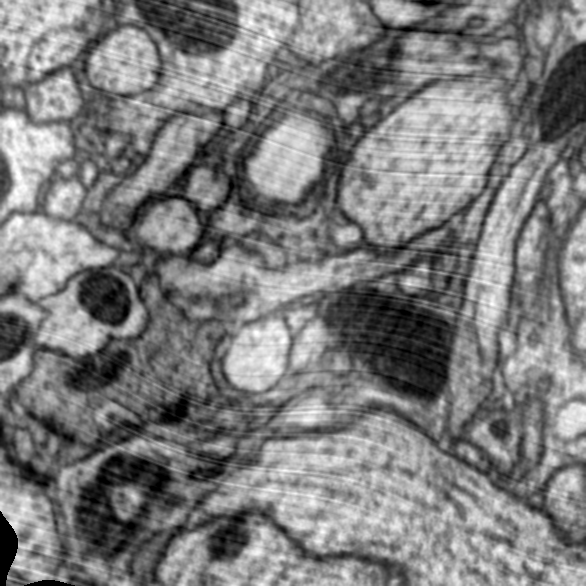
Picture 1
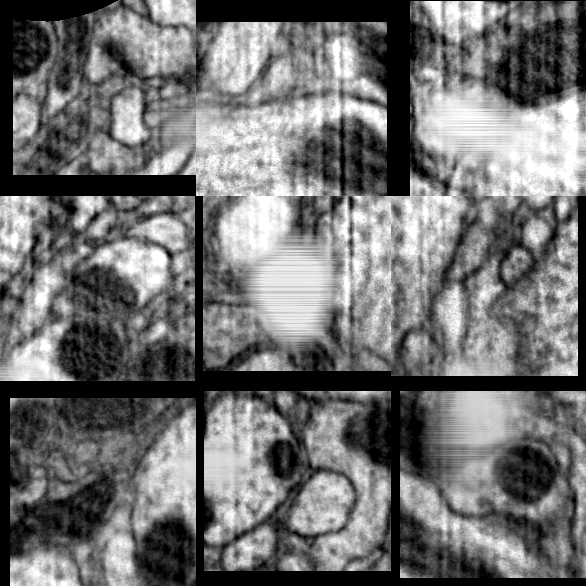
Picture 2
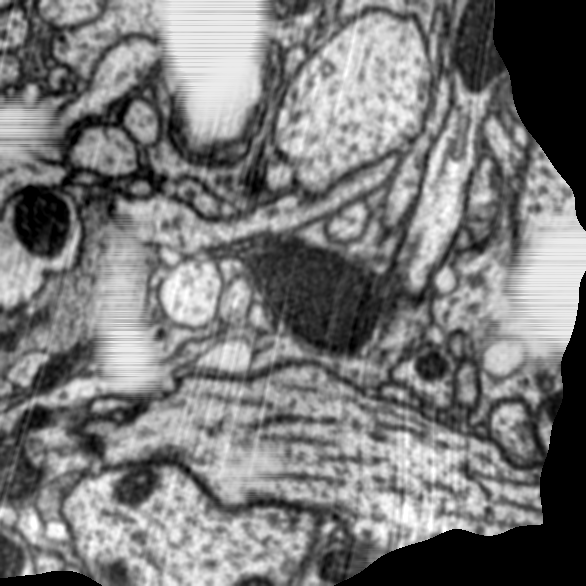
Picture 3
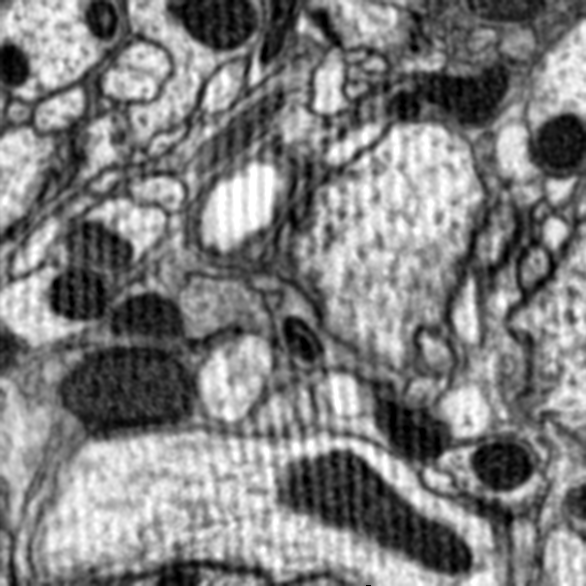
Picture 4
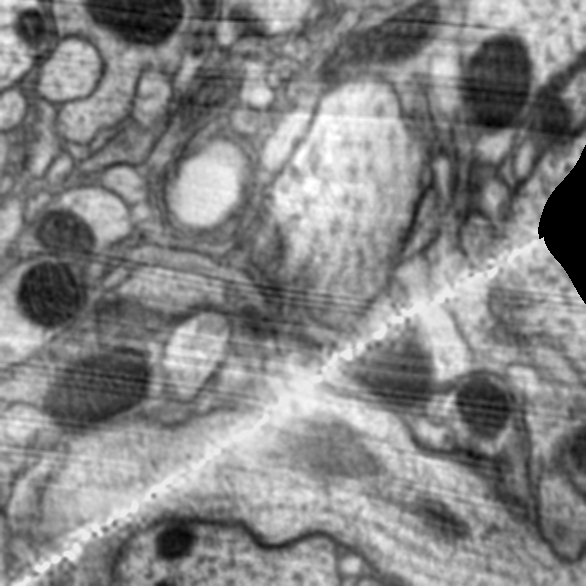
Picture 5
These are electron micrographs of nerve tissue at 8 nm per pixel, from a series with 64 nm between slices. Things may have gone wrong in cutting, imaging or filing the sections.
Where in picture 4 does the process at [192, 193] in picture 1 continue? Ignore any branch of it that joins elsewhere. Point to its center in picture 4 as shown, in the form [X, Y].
[154, 190]

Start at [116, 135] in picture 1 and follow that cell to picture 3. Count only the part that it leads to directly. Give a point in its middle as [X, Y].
[57, 76]

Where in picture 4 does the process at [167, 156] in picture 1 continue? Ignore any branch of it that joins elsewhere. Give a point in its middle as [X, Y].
[225, 88]

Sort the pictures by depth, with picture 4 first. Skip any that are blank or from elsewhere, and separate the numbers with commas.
4, 2, 5, 3, 1

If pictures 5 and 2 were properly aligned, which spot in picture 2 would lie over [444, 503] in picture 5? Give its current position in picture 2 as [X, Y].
[482, 562]

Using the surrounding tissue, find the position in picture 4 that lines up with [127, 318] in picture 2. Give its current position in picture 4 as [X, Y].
[121, 269]

